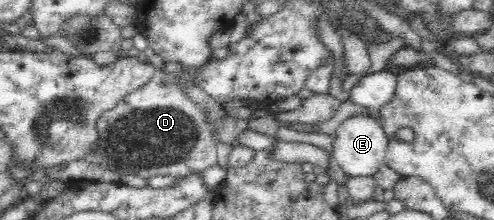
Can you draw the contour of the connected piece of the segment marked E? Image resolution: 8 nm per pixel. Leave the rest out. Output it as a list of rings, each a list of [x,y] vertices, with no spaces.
[[[353,115],[339,125],[332,143],[332,156],[349,177],[372,176],[382,165],[386,165],[388,143],[389,138],[378,121],[369,115]]]

